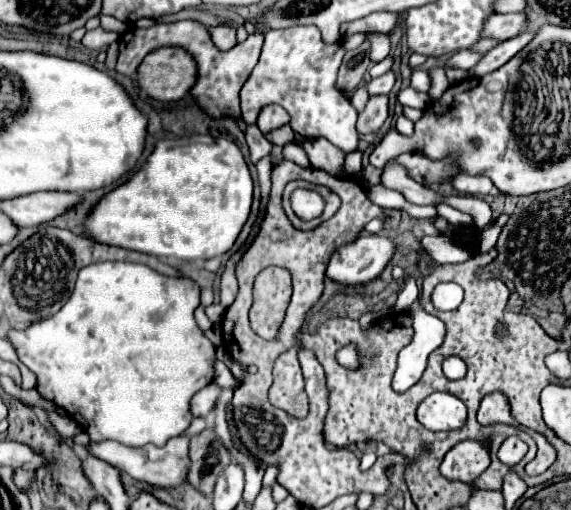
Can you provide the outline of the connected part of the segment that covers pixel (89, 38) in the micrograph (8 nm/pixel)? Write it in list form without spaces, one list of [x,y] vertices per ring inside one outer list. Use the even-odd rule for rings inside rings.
[[[95,28],[83,36],[81,44],[89,50],[101,50],[101,48],[107,48],[109,44],[113,44],[117,38],[119,38],[119,34],[115,34],[115,32],[105,32],[103,28]]]

